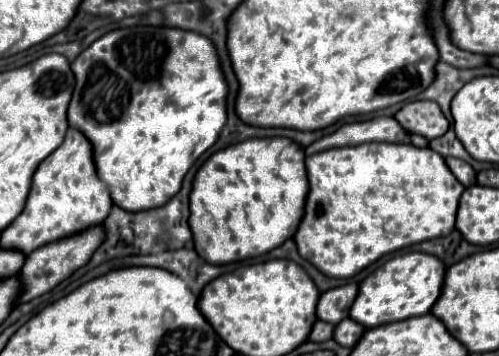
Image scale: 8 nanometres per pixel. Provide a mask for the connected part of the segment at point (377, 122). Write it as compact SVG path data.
M375 117L369 121L347 123L335 133L325 135L305 147L305 155L313 155L331 147L343 145L361 145L367 141L387 141L387 143L411 143L417 147L427 147L427 141L421 135L407 133L393 117Z

